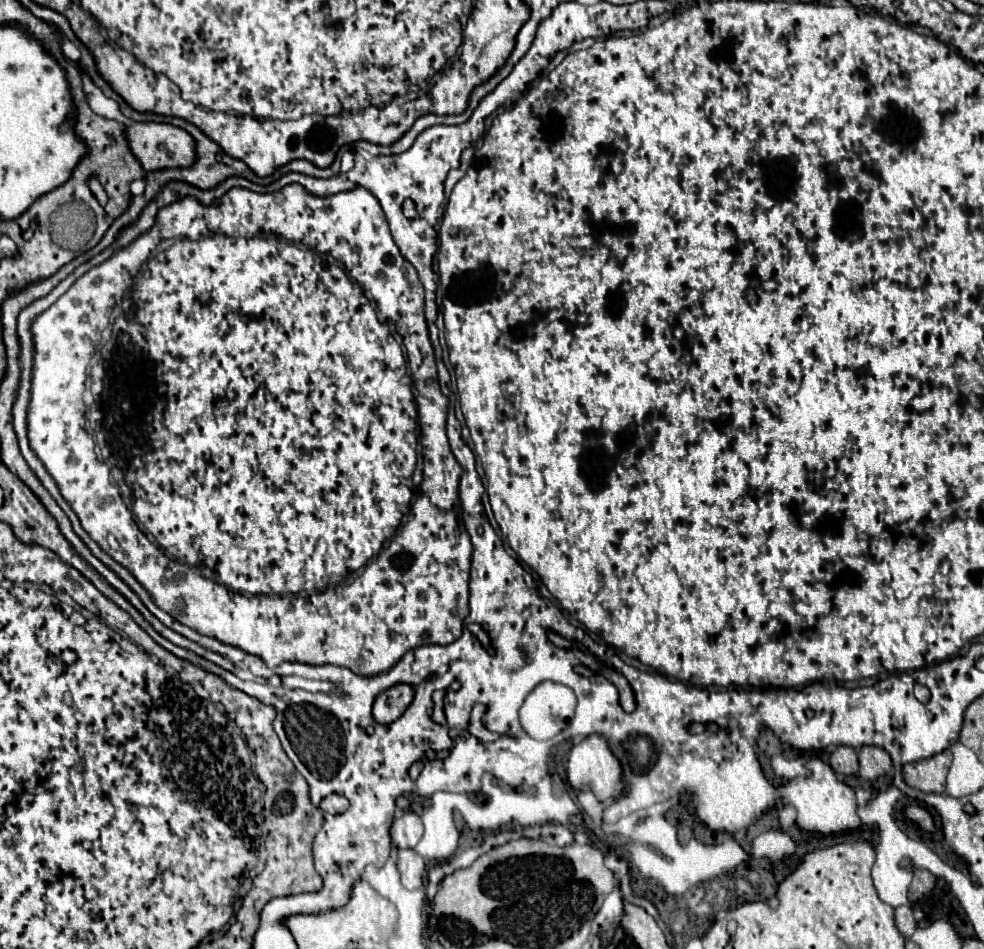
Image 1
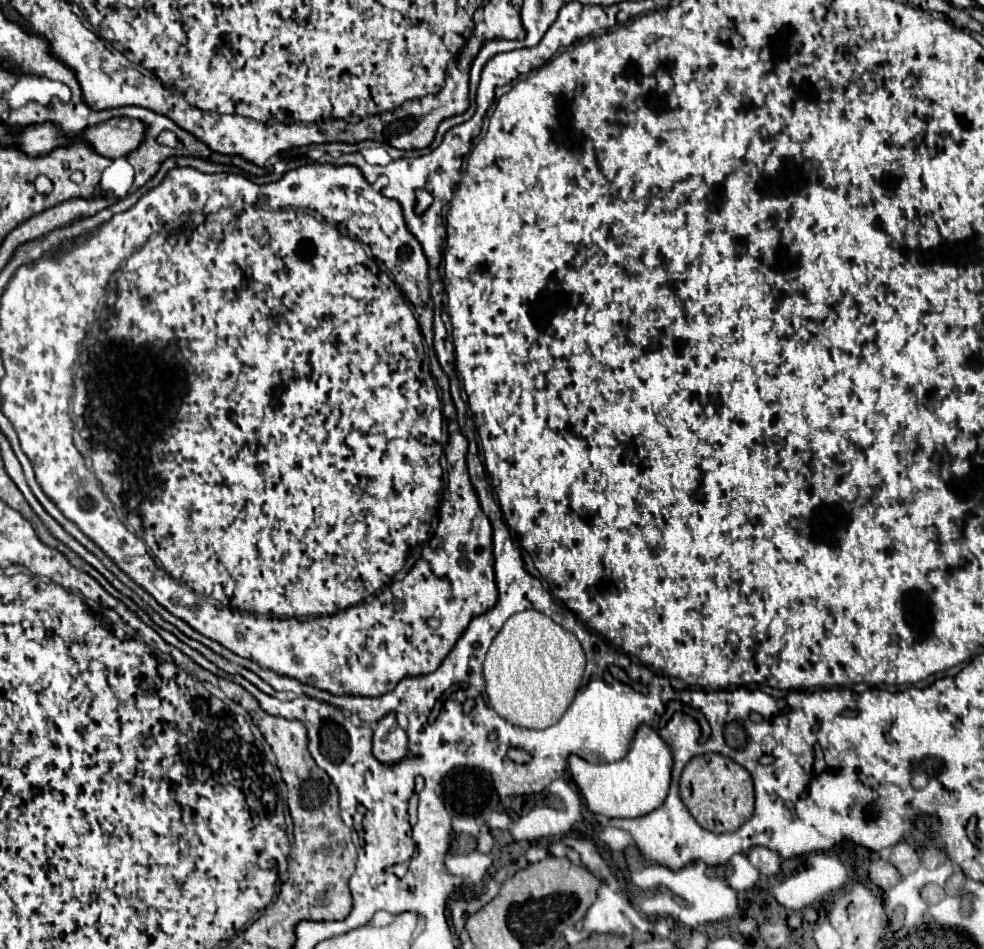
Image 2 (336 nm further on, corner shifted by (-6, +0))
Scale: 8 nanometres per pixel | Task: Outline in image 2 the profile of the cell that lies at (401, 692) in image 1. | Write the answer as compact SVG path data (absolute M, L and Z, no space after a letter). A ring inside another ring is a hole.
M389 712L383 716L373 734L373 754L377 760L383 764L395 764L407 756L407 734L405 730L397 724L395 714Z

